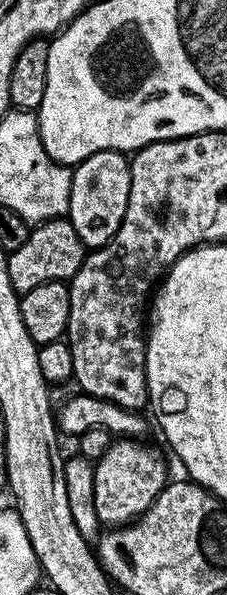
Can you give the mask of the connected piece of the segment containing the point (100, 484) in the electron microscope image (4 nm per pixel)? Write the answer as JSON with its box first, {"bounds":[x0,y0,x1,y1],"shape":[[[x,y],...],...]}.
{"bounds":[91,440,169,528],"shape":[[[115,440],[111,447],[94,463],[95,475],[91,478],[91,502],[95,505],[95,514],[107,528],[125,526],[128,522],[134,522],[146,512],[157,500],[157,496],[163,491],[163,487],[169,481],[167,466],[163,458],[151,446],[146,446],[143,440]]]}

